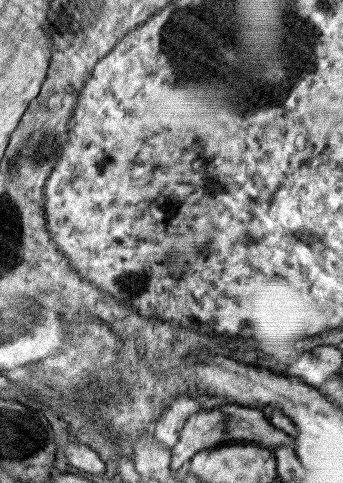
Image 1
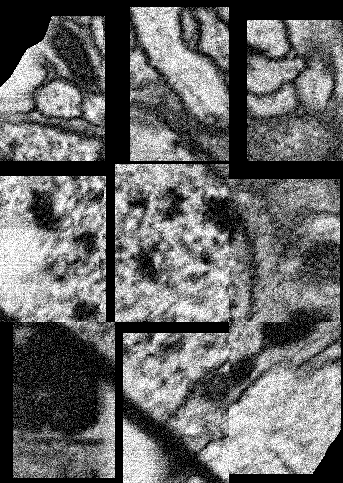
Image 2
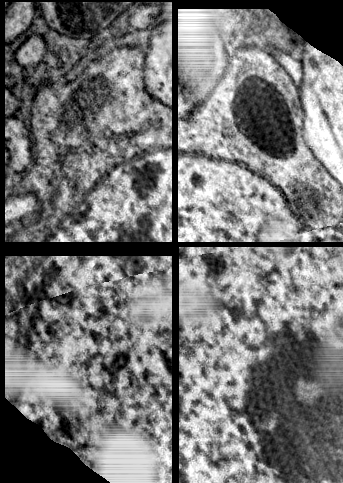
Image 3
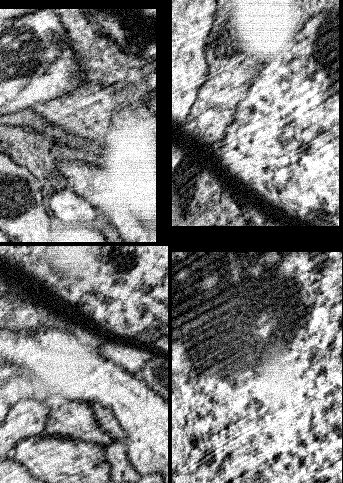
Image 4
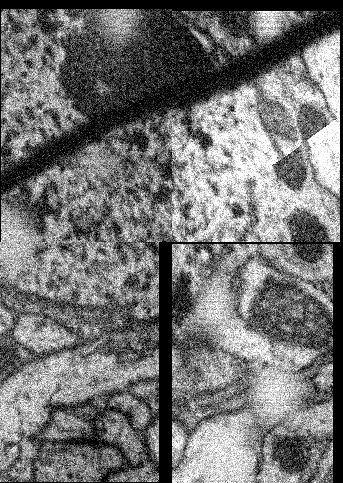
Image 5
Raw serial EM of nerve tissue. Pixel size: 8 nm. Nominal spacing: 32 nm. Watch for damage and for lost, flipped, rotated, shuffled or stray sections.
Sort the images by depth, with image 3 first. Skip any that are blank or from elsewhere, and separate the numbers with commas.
3, 1, 2, 4, 5

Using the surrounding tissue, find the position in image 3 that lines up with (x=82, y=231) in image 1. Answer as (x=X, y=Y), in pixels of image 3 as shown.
(x=221, y=191)

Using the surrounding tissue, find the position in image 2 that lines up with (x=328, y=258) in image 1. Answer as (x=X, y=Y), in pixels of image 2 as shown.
(x=45, y=190)

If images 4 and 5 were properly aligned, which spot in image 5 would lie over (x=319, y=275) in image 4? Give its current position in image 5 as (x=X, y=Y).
(x=48, y=33)

